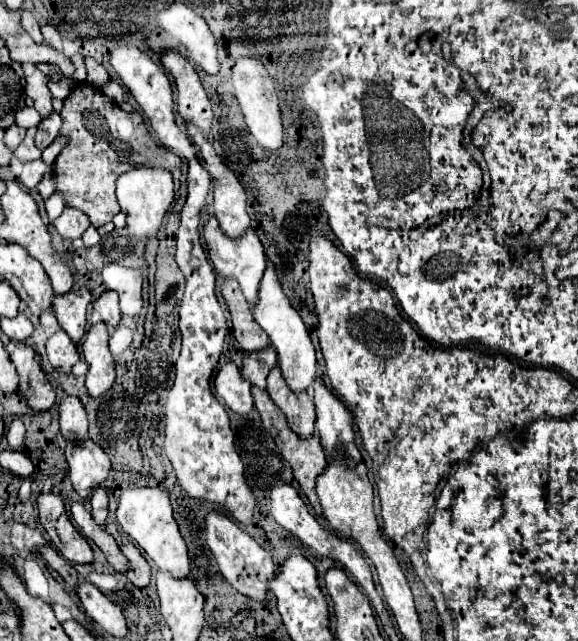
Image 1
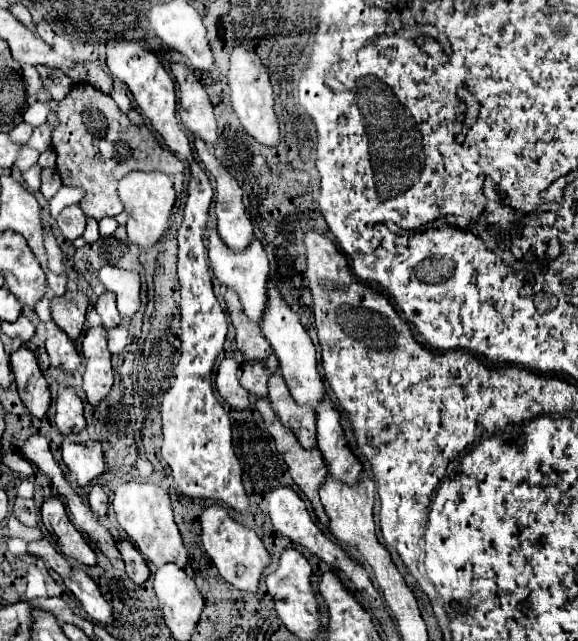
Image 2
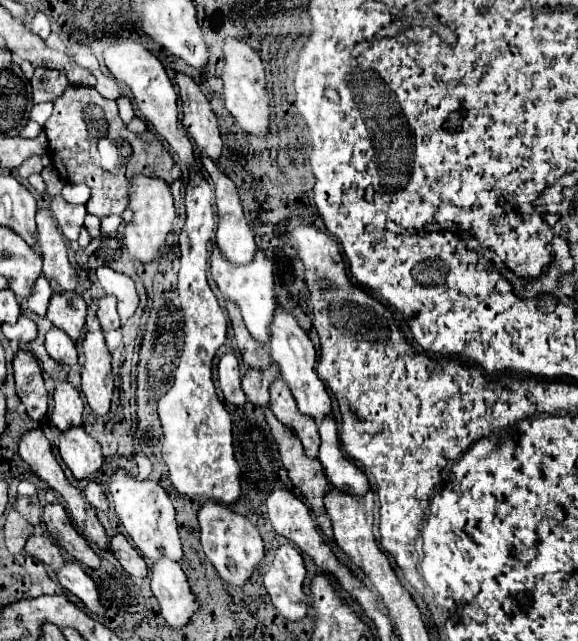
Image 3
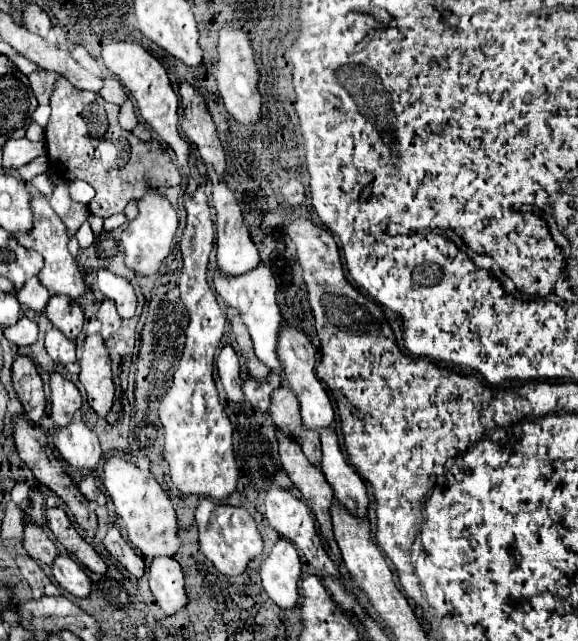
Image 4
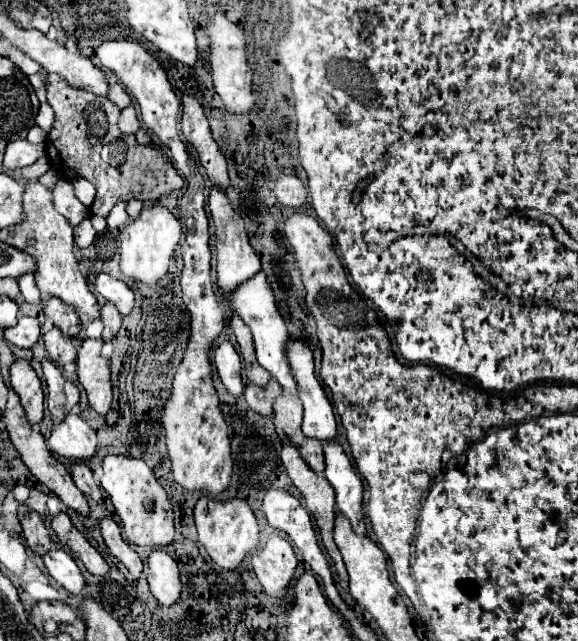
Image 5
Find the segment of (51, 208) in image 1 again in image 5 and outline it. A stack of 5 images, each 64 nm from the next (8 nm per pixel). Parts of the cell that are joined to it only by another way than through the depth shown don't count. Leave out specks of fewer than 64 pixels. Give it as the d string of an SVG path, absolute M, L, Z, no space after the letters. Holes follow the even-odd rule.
M82 178L74 180L72 184L74 184L74 194L76 194L76 198L78 198L86 208L90 208L90 206L92 206L92 202L94 202L96 188L94 188L88 180L82 180Z

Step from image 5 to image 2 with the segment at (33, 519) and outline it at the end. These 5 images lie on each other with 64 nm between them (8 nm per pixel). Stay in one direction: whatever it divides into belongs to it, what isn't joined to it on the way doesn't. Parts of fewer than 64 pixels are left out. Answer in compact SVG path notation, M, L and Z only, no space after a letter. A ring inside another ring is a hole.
M48 540L30 542L30 544L28 544L28 552L30 552L32 556L42 558L42 560L44 560L54 572L58 572L62 578L68 578L68 574L72 572L70 562L68 562Z

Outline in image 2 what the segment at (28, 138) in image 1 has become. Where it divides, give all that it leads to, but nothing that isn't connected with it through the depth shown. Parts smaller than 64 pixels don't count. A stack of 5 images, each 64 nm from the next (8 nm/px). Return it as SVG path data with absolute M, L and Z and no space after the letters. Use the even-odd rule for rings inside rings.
M22 146L20 152L18 152L18 158L16 158L16 164L18 164L18 168L24 172L24 170L28 170L30 166L34 166L34 164L38 162L38 156L40 156L38 150L28 148L28 146Z

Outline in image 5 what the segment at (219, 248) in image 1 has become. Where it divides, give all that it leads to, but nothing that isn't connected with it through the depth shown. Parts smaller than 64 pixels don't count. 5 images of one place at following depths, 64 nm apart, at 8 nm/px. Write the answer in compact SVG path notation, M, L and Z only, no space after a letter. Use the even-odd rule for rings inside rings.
M254 274L248 282L244 282L244 286L236 288L236 294L232 294L232 298L226 298L226 304L244 320L244 324L252 330L254 336L254 348L256 348L256 358L260 362L260 366L264 366L282 386L284 392L296 392L298 384L292 378L288 360L286 360L286 340L288 340L288 330L284 324L284 318L280 316L276 302L274 302L274 292L270 282L266 280L266 274Z

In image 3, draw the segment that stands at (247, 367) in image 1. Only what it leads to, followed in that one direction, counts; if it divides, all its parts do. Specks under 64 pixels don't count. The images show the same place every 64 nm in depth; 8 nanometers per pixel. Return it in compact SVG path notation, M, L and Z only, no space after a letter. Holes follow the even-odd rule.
M270 364L268 370L248 370L242 380L242 388L248 394L248 400L254 406L268 406L268 386L272 384L272 380L276 380L280 376L280 370L276 364Z

